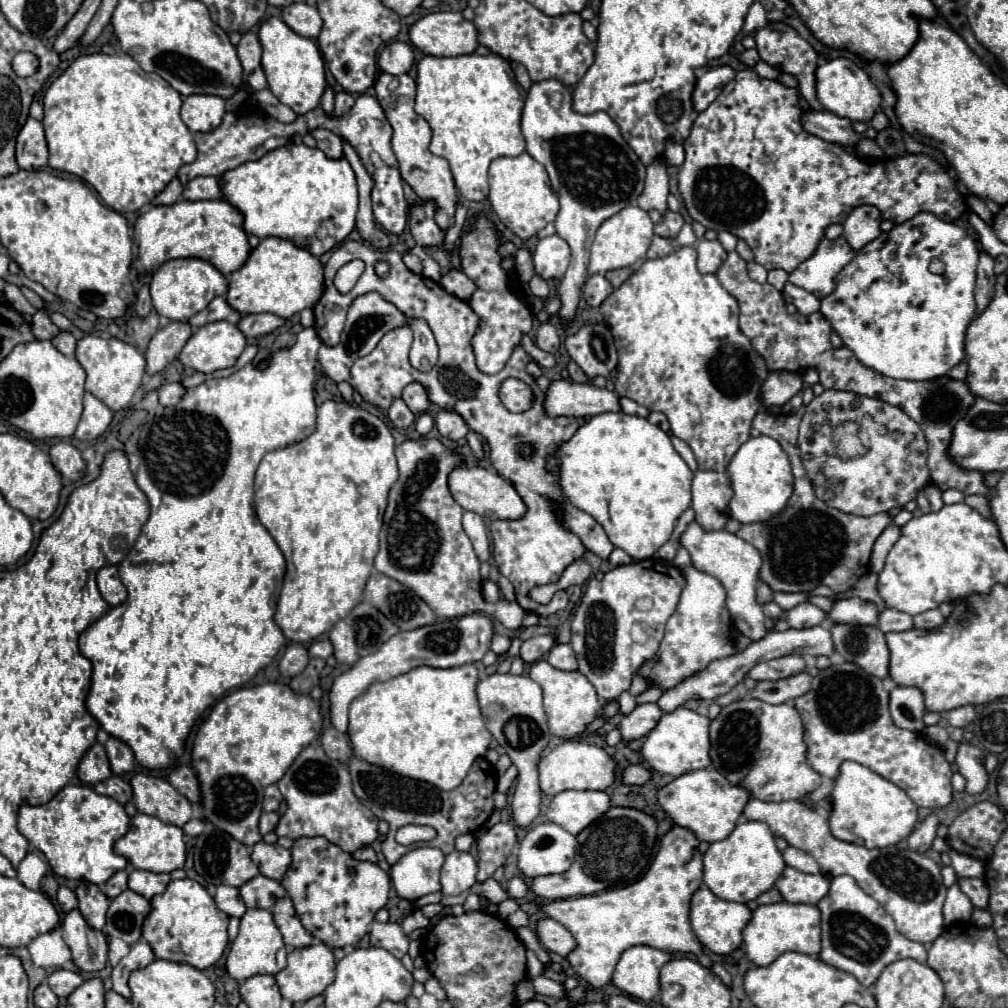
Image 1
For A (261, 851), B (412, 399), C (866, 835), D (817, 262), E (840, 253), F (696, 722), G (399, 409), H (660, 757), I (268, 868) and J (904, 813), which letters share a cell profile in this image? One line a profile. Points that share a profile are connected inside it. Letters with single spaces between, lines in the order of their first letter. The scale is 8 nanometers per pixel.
A I
B
C J
D E
F H
G

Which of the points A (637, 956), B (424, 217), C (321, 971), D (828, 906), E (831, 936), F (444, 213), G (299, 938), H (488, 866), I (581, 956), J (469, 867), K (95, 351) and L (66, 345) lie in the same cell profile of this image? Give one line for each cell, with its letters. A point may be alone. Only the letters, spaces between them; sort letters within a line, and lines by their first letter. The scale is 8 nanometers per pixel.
A
B
C
D E
F
G
H
I
J
K
L

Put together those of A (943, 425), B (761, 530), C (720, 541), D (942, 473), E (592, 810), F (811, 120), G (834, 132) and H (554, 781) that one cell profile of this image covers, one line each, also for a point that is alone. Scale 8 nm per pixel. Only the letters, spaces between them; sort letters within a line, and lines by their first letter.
A D
B
C
E
F G
H

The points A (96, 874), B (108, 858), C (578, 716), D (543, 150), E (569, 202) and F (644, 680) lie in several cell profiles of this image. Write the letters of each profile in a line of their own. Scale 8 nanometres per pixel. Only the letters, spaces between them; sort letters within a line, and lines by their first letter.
A B
C
D E
F

